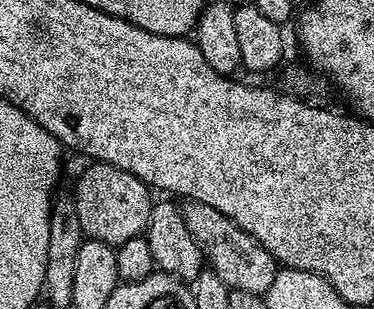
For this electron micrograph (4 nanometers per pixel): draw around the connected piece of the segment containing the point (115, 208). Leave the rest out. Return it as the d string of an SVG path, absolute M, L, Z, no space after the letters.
M102 160L89 165L92 166L77 179L76 189L74 188L78 223L85 238L115 247L126 243L126 239L141 236L148 228L154 204L149 186L135 177L129 169L119 169Z

